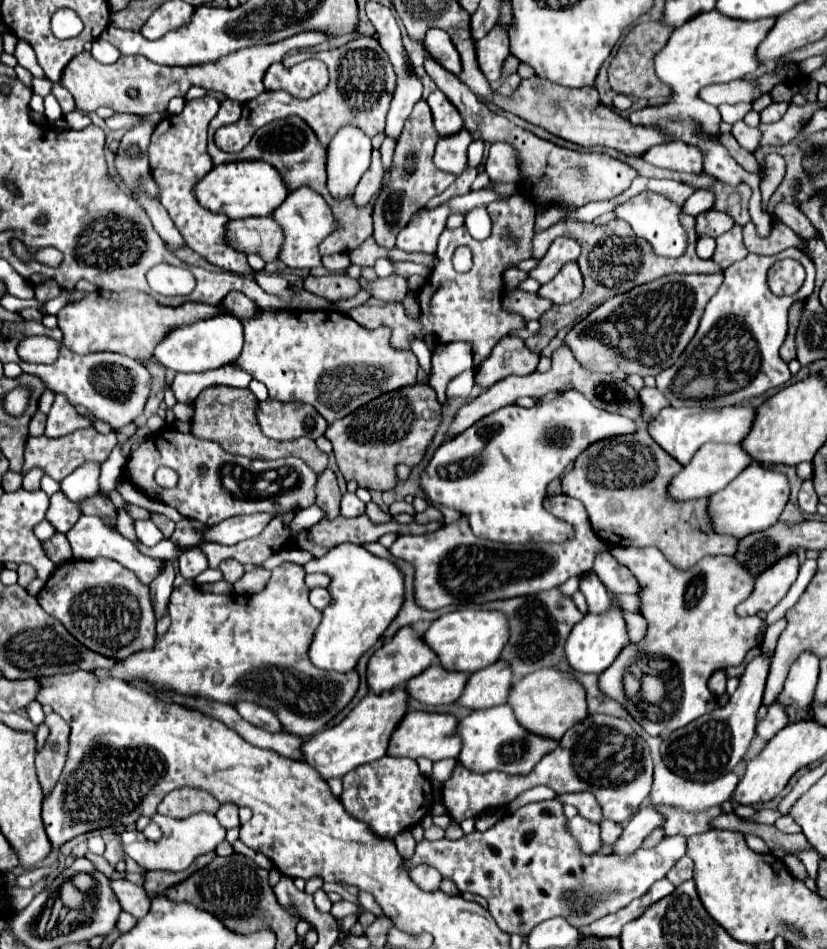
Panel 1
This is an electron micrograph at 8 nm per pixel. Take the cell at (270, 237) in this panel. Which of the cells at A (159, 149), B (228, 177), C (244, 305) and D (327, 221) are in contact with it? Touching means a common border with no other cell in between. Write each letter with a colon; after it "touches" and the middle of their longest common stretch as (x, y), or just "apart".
A: touches (226, 228)
B: touches (250, 216)
C: apart
D: touches (283, 234)

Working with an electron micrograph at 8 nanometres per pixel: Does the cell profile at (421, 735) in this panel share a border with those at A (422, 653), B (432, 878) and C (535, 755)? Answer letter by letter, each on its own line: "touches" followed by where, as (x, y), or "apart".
A: apart
B: apart
C: touches (459, 738)

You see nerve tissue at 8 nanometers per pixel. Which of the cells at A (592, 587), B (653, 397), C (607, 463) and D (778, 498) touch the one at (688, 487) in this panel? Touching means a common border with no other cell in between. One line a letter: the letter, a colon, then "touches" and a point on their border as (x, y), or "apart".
A: apart
B: apart
C: touches (677, 499)
D: touches (733, 479)

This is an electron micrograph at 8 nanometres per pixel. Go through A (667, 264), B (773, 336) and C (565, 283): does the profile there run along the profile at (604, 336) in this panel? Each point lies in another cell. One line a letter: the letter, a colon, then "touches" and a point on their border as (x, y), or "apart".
A: touches (646, 283)
B: touches (697, 327)
C: apart

